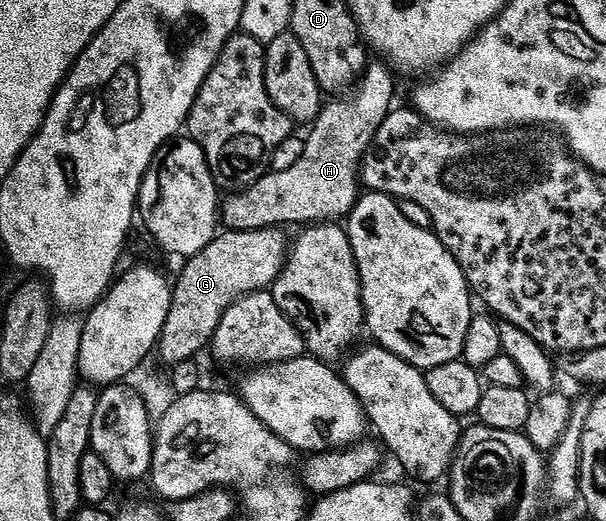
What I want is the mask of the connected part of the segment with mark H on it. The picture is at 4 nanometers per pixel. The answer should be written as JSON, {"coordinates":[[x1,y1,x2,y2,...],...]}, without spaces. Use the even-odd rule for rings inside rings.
{"coordinates":[[383,64,380,65,369,67,368,74,361,79,356,94,349,101,332,101,329,105,327,102,321,108,319,117,311,126,312,134,307,135,304,142,302,157,292,167,282,171,269,172,269,177,257,176,251,182,253,185,249,189,234,194,225,203,224,221,229,230,271,229,285,227,284,225,301,224,300,226,303,226,305,223,328,223,351,213,353,205,358,200,358,192,356,193,358,165,356,169,356,160,359,159,360,152,364,149,364,140,367,139,368,133,375,134,379,130,382,122,394,109,394,104,392,105,393,74]]}

